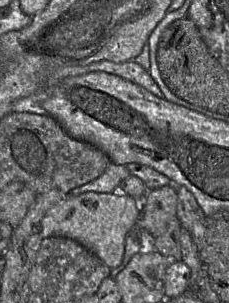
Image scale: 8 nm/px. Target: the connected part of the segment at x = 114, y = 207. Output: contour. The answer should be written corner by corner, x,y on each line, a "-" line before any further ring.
86,192
77,196
66,196
52,207
41,222
43,239
52,236
71,238
98,256
109,268
122,264
125,239
138,224
140,201
120,192

